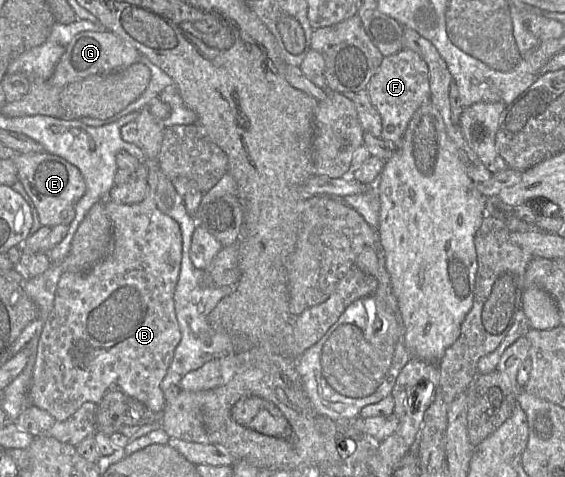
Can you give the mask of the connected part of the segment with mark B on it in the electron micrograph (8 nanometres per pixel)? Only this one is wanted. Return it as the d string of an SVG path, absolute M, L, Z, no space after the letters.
M149 190L145 198L136 204L121 204L107 199L104 206L113 227L113 243L110 252L90 269L84 272L64 271L58 281L53 309L45 319L37 344L32 379L27 396L29 405L48 412L58 421L67 420L82 404L98 404L110 390L121 390L139 400L154 413L161 413L165 407L164 393L160 383L172 360L175 348L181 340L181 333L174 309L174 292L177 285L182 260L182 233L179 224L163 214L157 207L154 194Z

